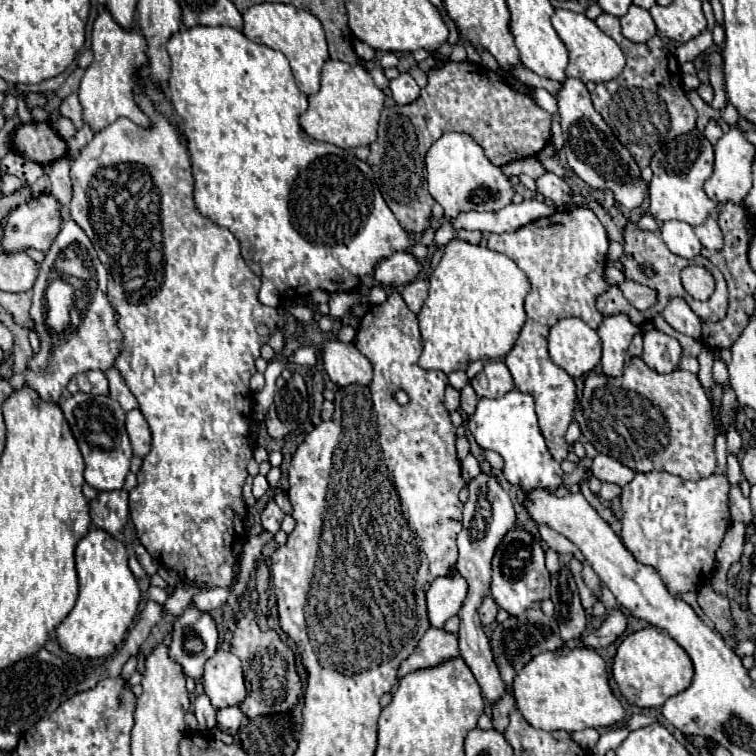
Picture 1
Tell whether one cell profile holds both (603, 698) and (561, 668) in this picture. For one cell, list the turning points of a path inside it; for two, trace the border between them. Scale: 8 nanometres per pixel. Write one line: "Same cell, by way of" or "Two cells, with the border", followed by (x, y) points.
Same cell, by way of (602, 700), (584, 694)

